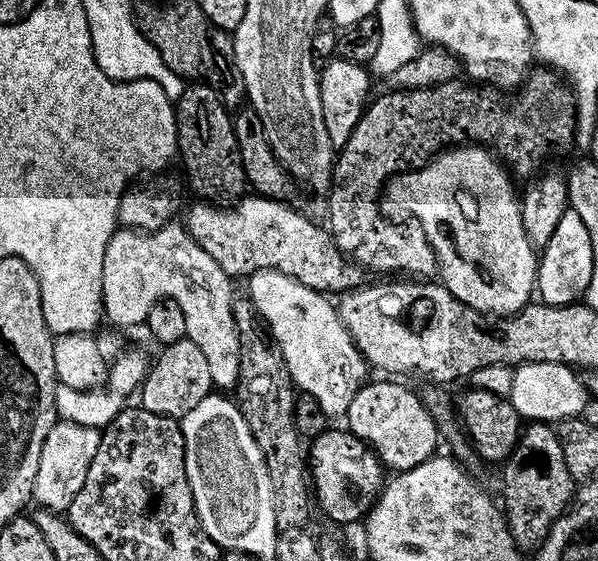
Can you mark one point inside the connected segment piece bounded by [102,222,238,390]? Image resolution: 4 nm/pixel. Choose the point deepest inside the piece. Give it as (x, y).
(139, 268)

